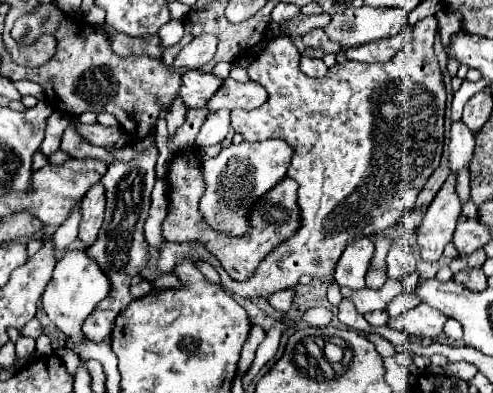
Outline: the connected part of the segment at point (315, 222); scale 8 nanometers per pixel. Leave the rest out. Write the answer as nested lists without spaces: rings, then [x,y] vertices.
[[[427,16],[419,20],[413,28],[413,38],[407,42],[403,50],[399,50],[391,60],[367,64],[345,60],[343,64],[333,66],[325,78],[309,78],[299,70],[301,54],[289,36],[273,38],[265,50],[247,66],[247,74],[251,80],[259,82],[267,92],[269,100],[251,112],[233,110],[231,112],[231,128],[241,134],[243,140],[257,142],[265,138],[283,138],[291,146],[295,146],[295,158],[291,160],[291,168],[287,176],[299,182],[299,206],[303,216],[303,226],[289,240],[283,242],[275,252],[259,264],[257,272],[243,280],[235,282],[221,268],[219,260],[213,258],[201,244],[171,244],[165,242],[159,256],[159,270],[171,272],[181,258],[201,258],[209,262],[221,276],[223,288],[241,298],[269,296],[273,292],[291,288],[299,282],[303,274],[312,278],[329,278],[323,282],[333,282],[333,274],[343,254],[345,246],[359,238],[379,234],[381,230],[397,224],[409,210],[415,208],[417,196],[423,190],[429,176],[435,172],[443,152],[443,122],[445,122],[445,100],[447,92],[443,86],[443,76],[439,70],[437,56],[433,52],[435,34],[439,30],[439,20],[435,16]]]

